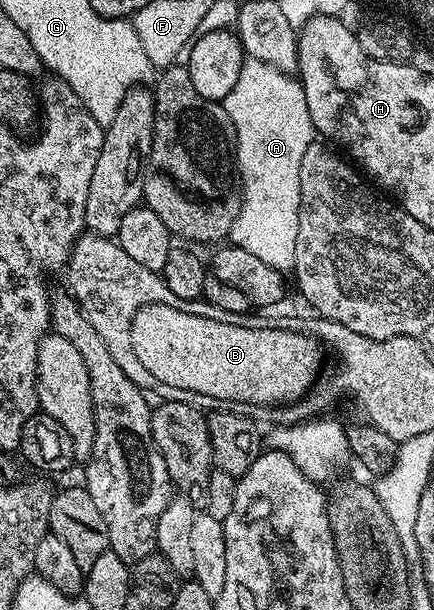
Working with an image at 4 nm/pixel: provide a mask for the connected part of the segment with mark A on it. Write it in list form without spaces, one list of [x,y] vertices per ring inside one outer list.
[[[247,59],[240,70],[240,78],[236,78],[236,86],[232,86],[229,99],[231,101],[234,100],[234,108],[232,104],[234,133],[238,135],[238,143],[242,155],[240,160],[242,205],[240,206],[240,214],[234,223],[234,231],[232,233],[233,247],[240,250],[248,250],[248,254],[254,255],[255,258],[260,258],[260,262],[264,262],[264,266],[272,266],[276,271],[283,274],[289,273],[294,266],[294,259],[296,258],[296,234],[300,230],[300,161],[304,158],[304,150],[308,150],[308,146],[315,143],[316,140],[314,123],[308,114],[308,102],[304,98],[304,90],[301,83],[293,75],[276,70],[259,60]]]

